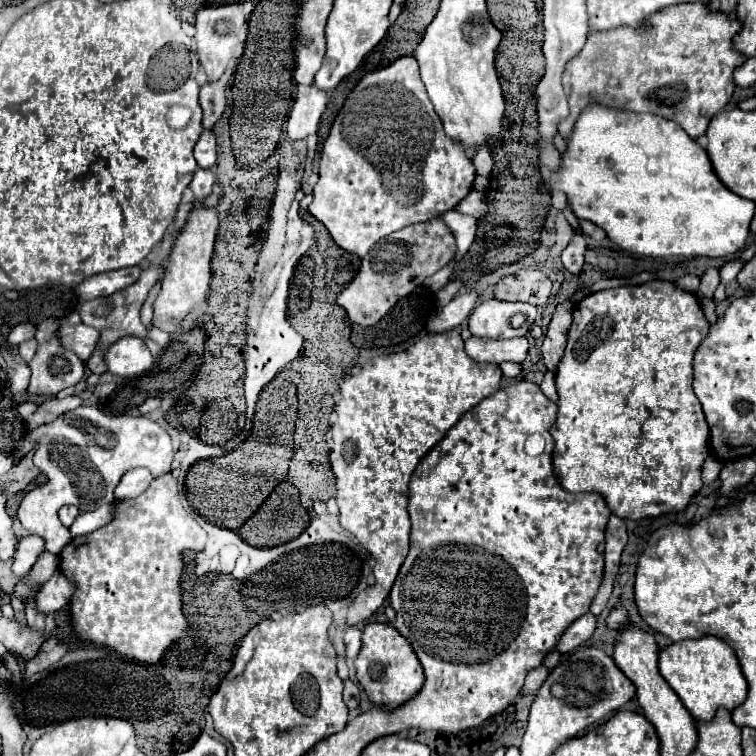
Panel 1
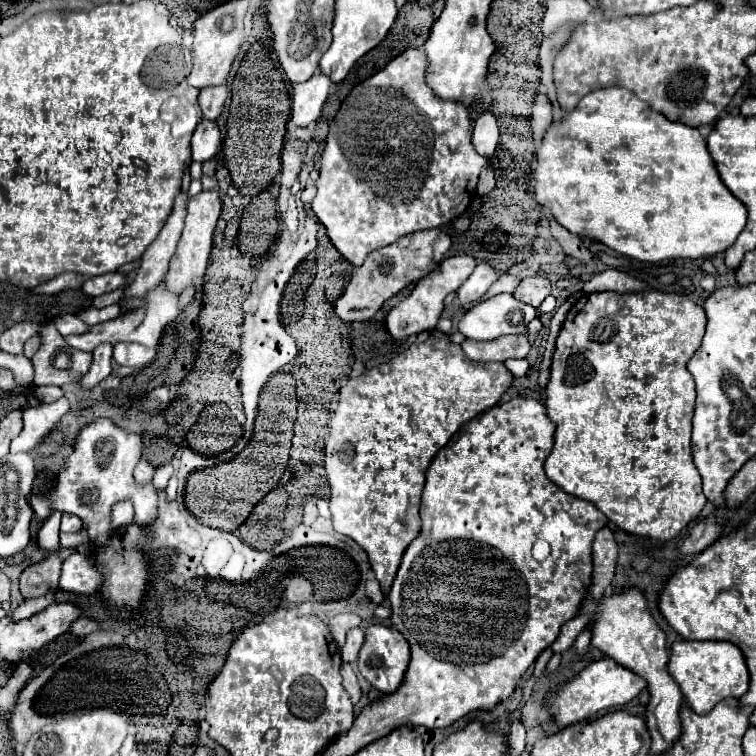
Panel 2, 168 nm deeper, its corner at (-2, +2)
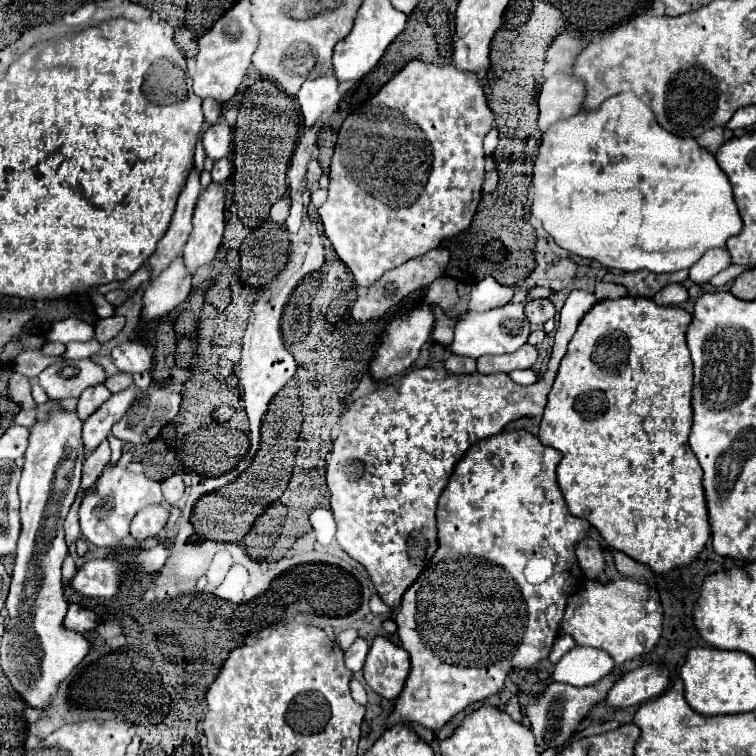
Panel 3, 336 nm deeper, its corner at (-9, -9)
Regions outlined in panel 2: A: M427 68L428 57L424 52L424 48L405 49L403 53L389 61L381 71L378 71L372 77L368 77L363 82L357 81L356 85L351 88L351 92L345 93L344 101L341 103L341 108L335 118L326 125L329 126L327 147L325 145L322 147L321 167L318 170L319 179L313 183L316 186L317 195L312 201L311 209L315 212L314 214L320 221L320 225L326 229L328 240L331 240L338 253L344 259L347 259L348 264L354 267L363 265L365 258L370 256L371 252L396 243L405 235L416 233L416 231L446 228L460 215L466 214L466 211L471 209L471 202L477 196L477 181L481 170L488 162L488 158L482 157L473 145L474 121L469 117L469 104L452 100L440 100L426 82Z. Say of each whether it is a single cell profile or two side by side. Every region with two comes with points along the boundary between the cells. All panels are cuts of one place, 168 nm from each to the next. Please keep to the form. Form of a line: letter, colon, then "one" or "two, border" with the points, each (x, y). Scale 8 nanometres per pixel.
A: one

